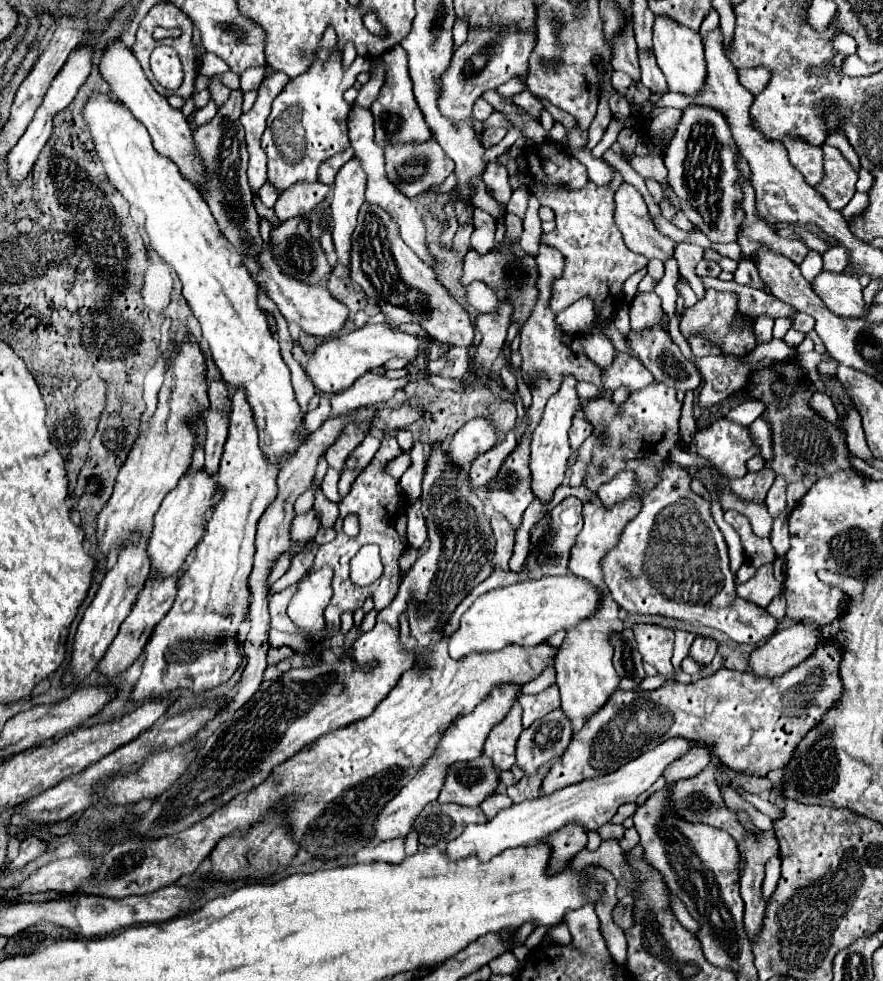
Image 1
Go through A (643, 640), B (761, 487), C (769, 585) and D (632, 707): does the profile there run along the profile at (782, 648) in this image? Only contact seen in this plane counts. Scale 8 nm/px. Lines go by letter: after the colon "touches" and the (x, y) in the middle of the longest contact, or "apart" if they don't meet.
A: apart
B: apart
C: apart
D: touches (788, 669)

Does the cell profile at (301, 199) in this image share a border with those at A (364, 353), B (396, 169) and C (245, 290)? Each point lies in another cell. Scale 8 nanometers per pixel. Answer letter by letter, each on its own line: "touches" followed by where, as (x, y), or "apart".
A: apart
B: apart
C: apart

